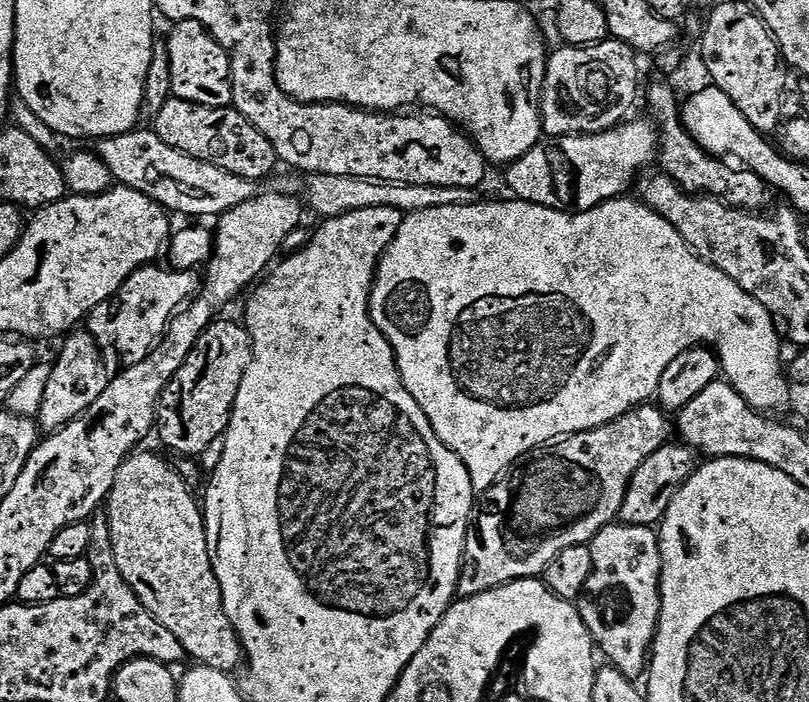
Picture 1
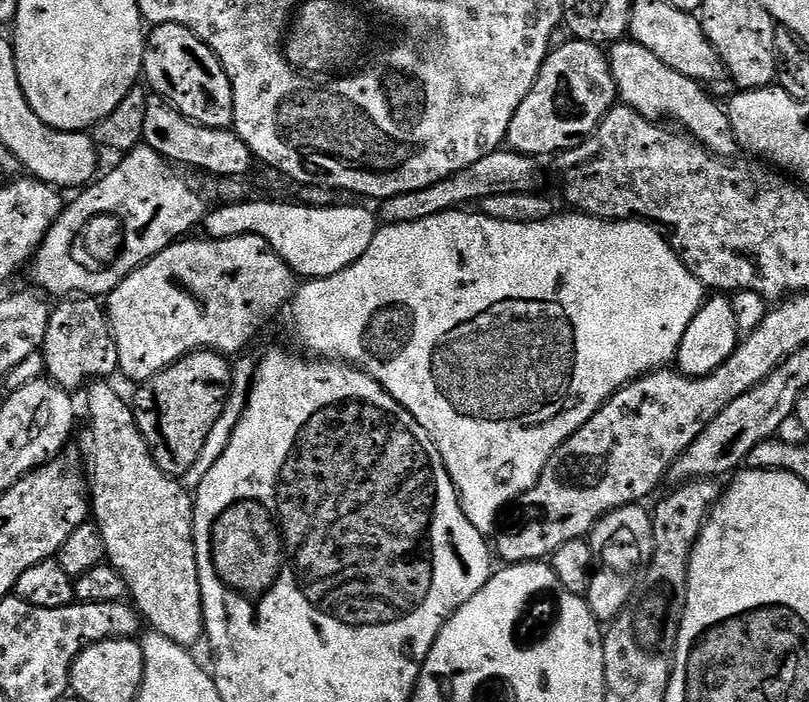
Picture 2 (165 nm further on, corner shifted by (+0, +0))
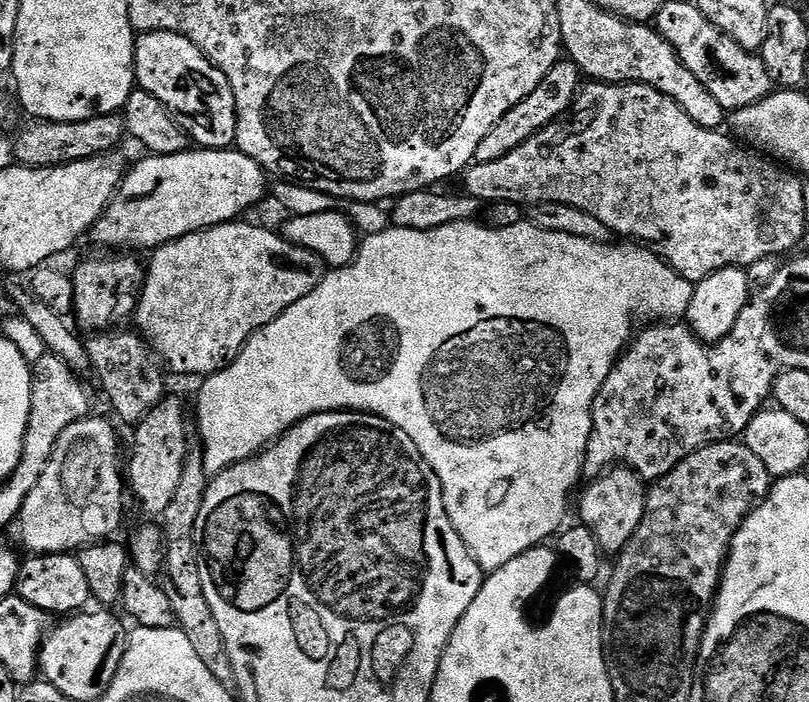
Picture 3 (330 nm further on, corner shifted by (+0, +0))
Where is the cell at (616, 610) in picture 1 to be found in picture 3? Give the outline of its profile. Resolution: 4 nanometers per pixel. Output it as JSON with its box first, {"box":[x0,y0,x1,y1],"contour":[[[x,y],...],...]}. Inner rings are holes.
{"box":[579,466,646,554],"contour":[[[617,466],[597,476],[584,492],[580,500],[579,523],[585,524],[598,538],[600,549],[605,554],[619,554],[630,542],[634,530],[638,530],[638,522],[642,522],[642,514],[646,506],[646,484],[637,472],[630,468]]]}

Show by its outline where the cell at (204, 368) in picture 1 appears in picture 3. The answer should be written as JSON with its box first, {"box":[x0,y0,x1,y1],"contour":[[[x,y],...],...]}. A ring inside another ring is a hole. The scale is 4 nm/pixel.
{"box":[126,398,188,517],"contour":[[[165,398],[141,424],[135,425],[136,441],[132,444],[132,461],[126,464],[126,480],[130,490],[136,494],[140,508],[148,516],[163,517],[166,506],[178,490],[178,481],[182,478],[182,466],[188,457],[188,424],[184,421],[184,408],[178,401]]]}

